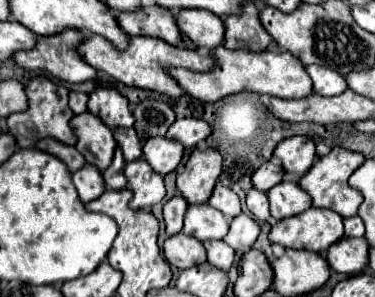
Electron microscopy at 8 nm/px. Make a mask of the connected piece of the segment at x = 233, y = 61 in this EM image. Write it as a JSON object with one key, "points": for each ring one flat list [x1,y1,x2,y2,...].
{"points":[[219,44,215,50,211,50,211,56,215,60,215,66,207,72,191,72,185,68,167,68,167,72,189,96,201,102,217,102,237,92,257,92,277,98,301,98,311,94,313,86,309,74,305,72,305,66,299,60,295,60,295,56,291,56,289,52,283,54,275,50,229,50,223,44]]}

